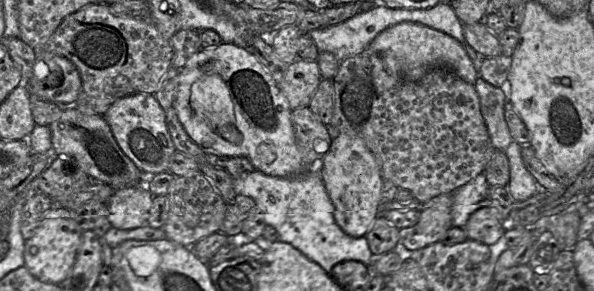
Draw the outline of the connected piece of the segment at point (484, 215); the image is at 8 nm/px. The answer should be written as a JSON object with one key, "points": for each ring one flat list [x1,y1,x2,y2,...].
{"points":[[486,198,470,215,464,227,467,238,487,245,495,244,505,232,505,218,502,211]]}

